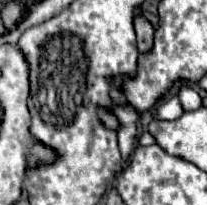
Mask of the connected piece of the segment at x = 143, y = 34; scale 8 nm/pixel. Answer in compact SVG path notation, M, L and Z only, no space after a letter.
M135 17L137 31L137 49L139 53L147 53L153 49L153 27L145 17Z

